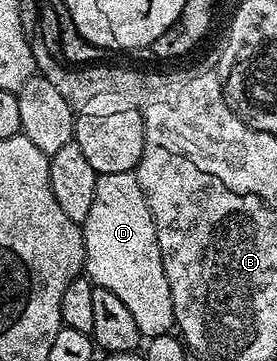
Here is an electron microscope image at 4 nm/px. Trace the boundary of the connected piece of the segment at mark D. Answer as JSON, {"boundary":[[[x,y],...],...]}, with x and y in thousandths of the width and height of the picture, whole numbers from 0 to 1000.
{"boundary":[[[484,474],[451,479],[379,479],[357,488],[350,526],[336,532],[336,568],[321,601],[292,623],[307,668],[310,770],[365,801],[394,801],[466,853],[480,892],[495,898],[505,931],[520,942],[621,925],[632,906],[625,820],[610,814],[610,767],[596,767],[596,734],[581,723],[581,690],[567,679],[567,634],[552,623],[552,590],[538,557],[509,524]]]}

